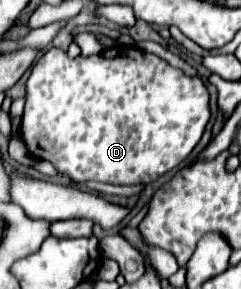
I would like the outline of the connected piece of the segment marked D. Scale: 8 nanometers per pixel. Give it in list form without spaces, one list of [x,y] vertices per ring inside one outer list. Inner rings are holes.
[[[116,43],[100,55],[70,59],[62,49],[48,49],[28,77],[26,107],[20,125],[22,139],[36,159],[46,159],[72,181],[102,181],[112,185],[148,185],[180,165],[198,145],[210,121],[210,97],[198,77],[188,77],[156,55]]]

